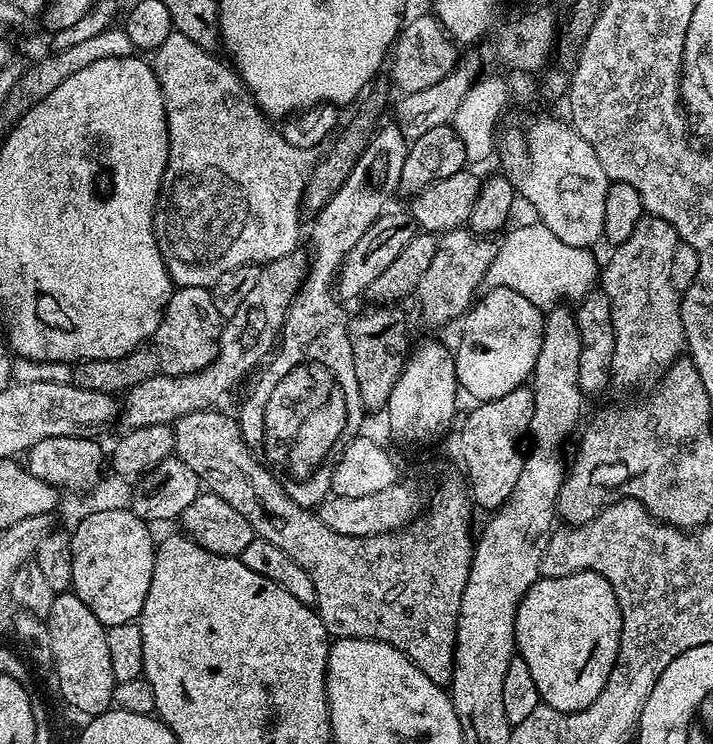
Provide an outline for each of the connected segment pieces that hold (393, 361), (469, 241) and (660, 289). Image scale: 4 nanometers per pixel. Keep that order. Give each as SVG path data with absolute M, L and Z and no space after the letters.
M368 306L365 312L353 315L348 322L350 346L354 350L354 378L358 378L358 390L365 409L383 409L387 405L390 394L394 390L394 382L398 382L401 371L410 352L408 344L408 320L404 317L400 306Z
M464 226L452 228L439 237L437 254L430 263L430 270L423 275L418 291L420 312L426 323L448 324L451 320L459 321L467 313L481 291L484 275L490 270L490 262L494 262L497 247L495 239L477 238Z
M645 214L634 226L634 234L615 245L608 265L603 265L602 290L612 303L614 322L611 383L620 388L636 388L647 380L655 381L685 351L681 293L670 282L670 262L677 243L674 226Z

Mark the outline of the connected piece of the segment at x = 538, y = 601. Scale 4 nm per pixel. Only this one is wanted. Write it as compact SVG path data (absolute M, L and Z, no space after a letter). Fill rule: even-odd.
M575 572L569 576L546 576L532 584L528 593L520 599L520 605L516 611L516 652L524 659L530 674L534 677L534 686L538 686L541 701L554 710L562 710L563 712L586 710L586 706L590 706L590 702L594 702L598 698L598 694L602 694L602 690L610 678L610 670L616 664L616 655L620 649L620 635L623 625L624 619L620 617L618 598L614 594L610 582L606 582L606 578L602 578L602 574Z

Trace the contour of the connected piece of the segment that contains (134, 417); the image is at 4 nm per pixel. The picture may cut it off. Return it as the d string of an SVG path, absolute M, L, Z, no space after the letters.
M297 250L289 256L267 261L260 268L258 283L250 289L250 295L242 302L242 306L238 306L238 310L234 310L234 314L223 321L220 349L214 362L185 376L150 374L138 386L129 388L123 393L122 403L118 408L118 424L121 424L121 429L131 430L154 424L171 425L180 416L219 405L216 403L252 367L255 369L273 351L284 327L284 319L288 317L292 299L298 294L308 273L309 259L307 251Z

